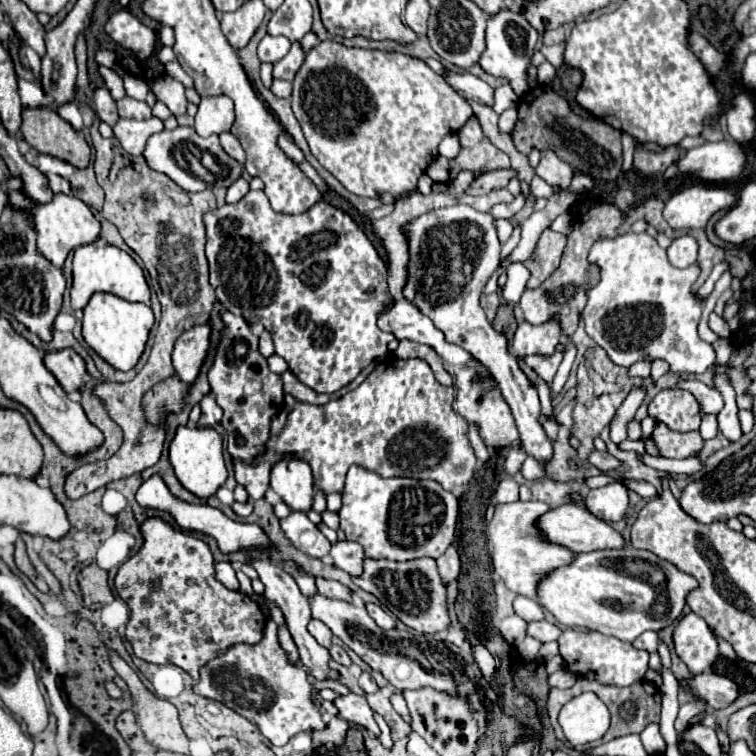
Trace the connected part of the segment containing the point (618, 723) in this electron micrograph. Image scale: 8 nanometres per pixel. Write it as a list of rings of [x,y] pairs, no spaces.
[[[578,678],[576,684],[572,688],[566,688],[566,690],[560,690],[560,688],[552,688],[550,694],[548,694],[548,702],[546,702],[546,708],[548,708],[548,716],[550,716],[550,722],[552,722],[552,728],[556,732],[556,738],[564,744],[566,738],[564,738],[564,732],[558,724],[558,712],[560,708],[572,700],[574,696],[578,696],[580,692],[596,692],[602,702],[608,706],[610,710],[610,716],[612,716],[612,722],[610,722],[610,728],[608,732],[604,734],[602,742],[608,742],[608,740],[614,740],[618,736],[626,736],[626,734],[632,734],[632,732],[642,732],[650,722],[658,722],[660,720],[660,692],[654,684],[650,682],[638,682],[638,684],[632,684],[632,686],[626,686],[626,688],[616,688],[616,686],[602,686],[602,684],[596,684],[596,682],[590,682],[590,680],[584,680],[584,678]]]

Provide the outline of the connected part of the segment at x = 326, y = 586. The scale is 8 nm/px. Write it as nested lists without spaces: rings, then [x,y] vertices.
[[[316,576],[316,588],[320,594],[328,596],[328,598],[340,598],[340,600],[350,600],[350,590],[346,586],[342,586],[340,582],[334,580],[326,580],[322,576]]]

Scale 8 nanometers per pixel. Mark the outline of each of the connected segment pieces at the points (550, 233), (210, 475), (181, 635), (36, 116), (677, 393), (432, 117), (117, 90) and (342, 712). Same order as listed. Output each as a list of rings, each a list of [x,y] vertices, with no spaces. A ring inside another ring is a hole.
[[[550,228],[542,232],[532,258],[524,262],[524,266],[532,272],[526,288],[538,288],[558,268],[564,246],[566,246],[564,234],[558,234]]]
[[[180,426],[170,444],[170,462],[180,484],[202,500],[208,500],[226,482],[226,464],[222,458],[222,436],[214,428]]]
[[[160,516],[146,518],[140,524],[140,534],[144,538],[142,546],[120,566],[114,578],[118,596],[130,608],[126,640],[132,644],[132,650],[138,658],[152,664],[176,664],[194,680],[200,680],[200,668],[204,668],[216,656],[224,654],[228,648],[236,644],[258,644],[262,640],[266,614],[250,596],[238,590],[228,590],[222,582],[216,580],[214,558],[204,540],[196,538],[192,532],[170,526]]]
[[[24,110],[20,130],[24,140],[40,154],[64,160],[74,168],[86,168],[90,162],[88,142],[66,120],[62,120],[56,110]]]
[[[660,390],[648,404],[648,416],[680,432],[698,430],[700,426],[698,400],[686,390]]]
[[[332,40],[320,42],[306,54],[302,68],[296,72],[290,102],[316,160],[348,192],[376,200],[382,192],[390,192],[396,198],[406,198],[414,192],[418,178],[426,172],[428,164],[438,158],[442,138],[458,132],[472,116],[472,106],[466,98],[424,60],[400,52],[346,48]]]
[[[100,66],[100,74],[106,82],[106,88],[110,90],[112,98],[114,100],[120,100],[124,96],[124,86],[122,86],[122,78],[112,70],[112,68],[106,68],[106,66]]]
[[[344,694],[344,696],[338,696],[334,700],[334,706],[338,708],[338,718],[346,720],[352,726],[364,726],[368,732],[378,736],[380,730],[372,718],[372,708],[368,706],[364,696]]]

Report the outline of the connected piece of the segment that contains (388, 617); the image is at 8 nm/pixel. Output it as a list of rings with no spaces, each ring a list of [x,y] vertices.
[[[366,604],[366,610],[368,610],[368,614],[374,618],[374,622],[376,622],[380,628],[390,630],[390,628],[396,626],[392,614],[388,614],[386,610],[382,610],[380,606],[376,606],[376,604]]]

